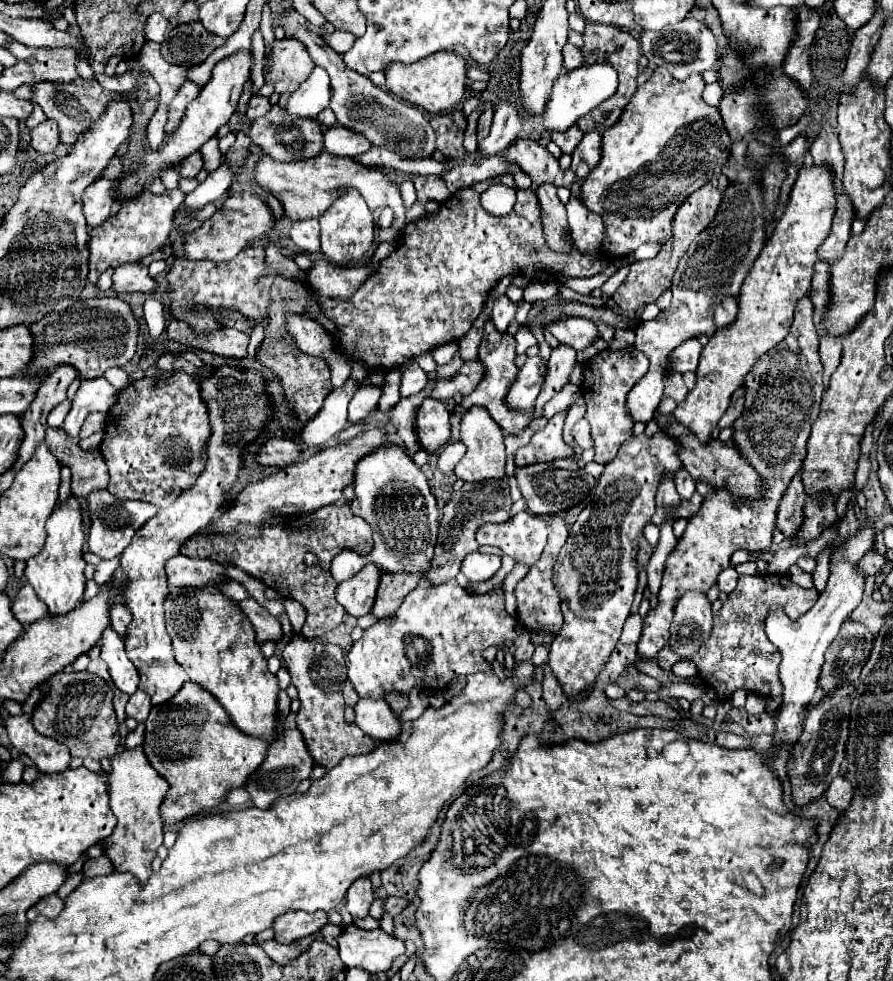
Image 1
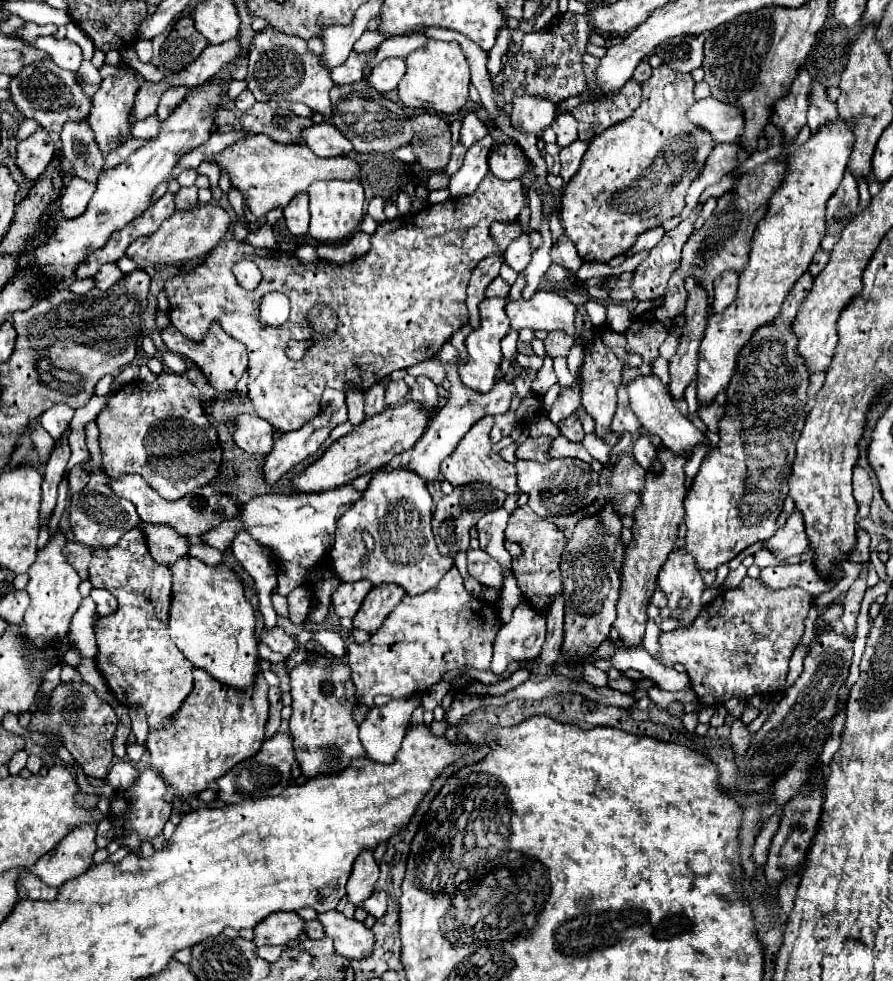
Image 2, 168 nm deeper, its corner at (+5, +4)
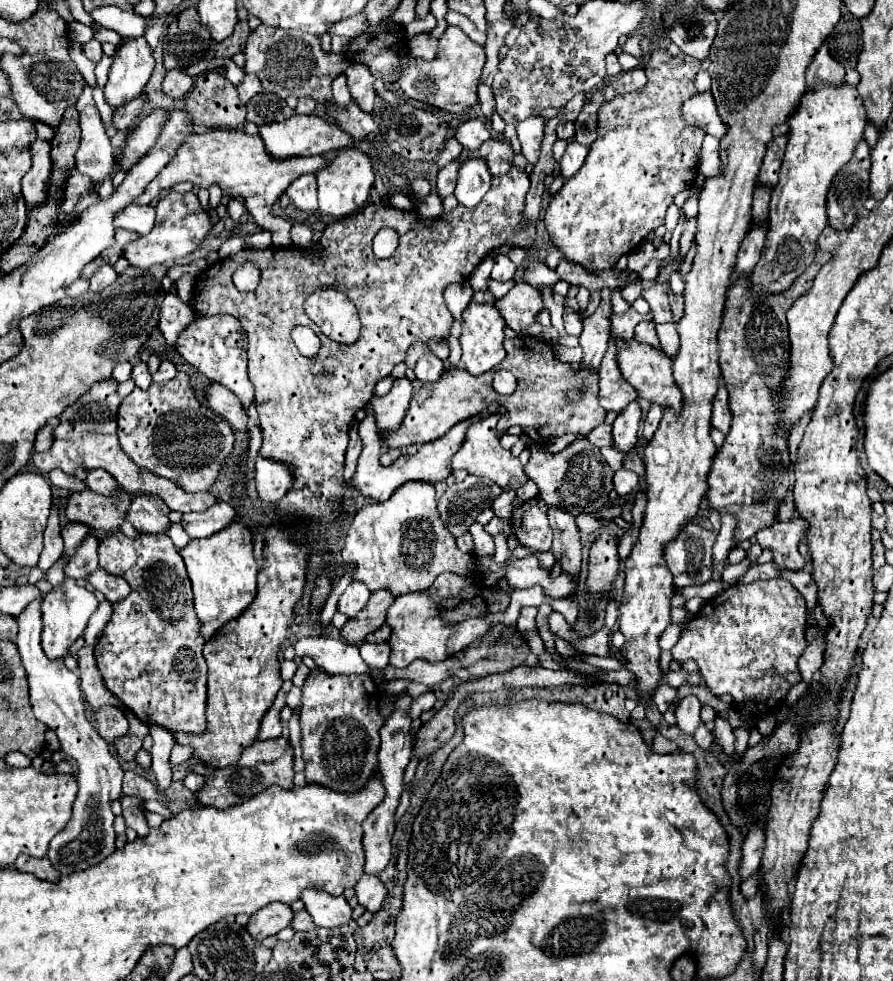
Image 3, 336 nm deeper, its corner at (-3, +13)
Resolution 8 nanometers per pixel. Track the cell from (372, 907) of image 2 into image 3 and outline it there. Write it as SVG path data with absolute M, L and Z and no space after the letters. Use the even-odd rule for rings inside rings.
M364 875L356 885L354 885L358 903L366 909L366 911L376 911L382 907L384 897L386 897L386 887L382 885L382 881L376 875Z

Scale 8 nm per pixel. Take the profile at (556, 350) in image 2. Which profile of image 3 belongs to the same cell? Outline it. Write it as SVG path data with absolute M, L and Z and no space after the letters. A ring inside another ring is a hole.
M572 307L564 309L564 327L570 335L580 335L582 333L582 319L578 317L578 313Z

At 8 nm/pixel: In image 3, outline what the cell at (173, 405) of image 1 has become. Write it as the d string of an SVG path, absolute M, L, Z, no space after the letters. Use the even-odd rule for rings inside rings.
M182 371L164 385L152 383L148 389L136 387L122 401L120 411L118 411L118 439L120 439L124 453L130 459L134 459L136 465L156 473L158 477L174 481L178 487L182 487L188 493L208 491L212 487L212 483L216 481L218 471L224 465L224 459L230 455L230 451L234 447L234 433L228 427L228 423L196 399L194 387L192 387L188 375Z

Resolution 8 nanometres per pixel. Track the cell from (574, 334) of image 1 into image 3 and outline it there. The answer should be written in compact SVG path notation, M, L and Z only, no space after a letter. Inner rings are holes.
M518 281L502 299L496 299L496 309L510 329L518 335L526 335L528 325L536 321L536 315L544 309L544 303L536 287Z

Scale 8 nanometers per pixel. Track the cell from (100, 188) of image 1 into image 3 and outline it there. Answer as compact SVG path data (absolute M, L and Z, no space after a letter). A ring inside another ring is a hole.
M72 169L70 177L66 179L66 185L64 185L64 203L62 203L62 211L64 213L72 213L72 209L76 207L76 203L80 201L80 197L84 193L88 193L92 189L92 181L90 177L78 173L76 169Z

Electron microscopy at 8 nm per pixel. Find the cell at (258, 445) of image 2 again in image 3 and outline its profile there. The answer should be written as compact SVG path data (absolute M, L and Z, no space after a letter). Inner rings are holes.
M210 383L210 387L204 393L210 409L214 409L220 417L224 417L224 421L230 427L248 433L248 415L232 391L228 391L220 383Z

